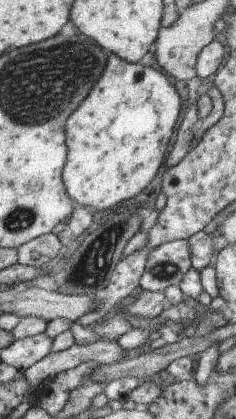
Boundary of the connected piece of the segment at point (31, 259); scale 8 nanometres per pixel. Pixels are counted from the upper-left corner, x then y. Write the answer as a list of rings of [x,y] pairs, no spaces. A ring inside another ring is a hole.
[[[48,232],[18,246],[16,259],[19,264],[40,268],[40,265],[44,265],[56,255],[60,255],[62,246],[58,235]]]

